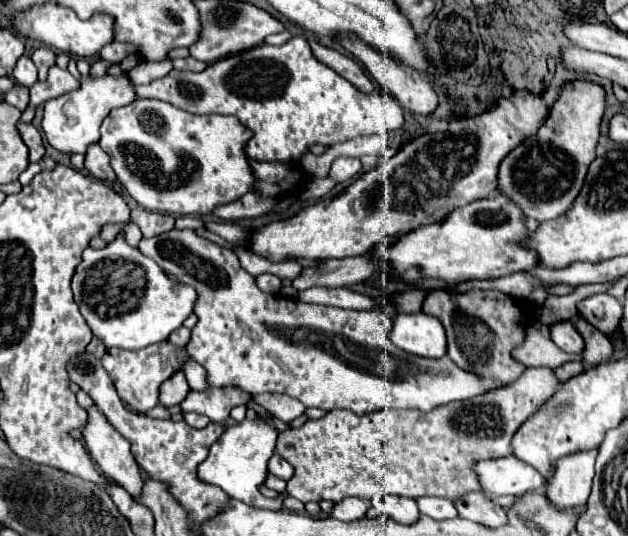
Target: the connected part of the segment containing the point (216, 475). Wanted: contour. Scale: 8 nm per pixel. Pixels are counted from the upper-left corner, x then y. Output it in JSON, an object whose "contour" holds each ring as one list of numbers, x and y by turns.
{"contour":[[256,418,256,420,242,420,234,426,230,426,218,442,212,444,210,454,204,462,200,462,198,466,198,478,204,484,212,484,222,488,230,498,238,498,250,506,260,506,260,508,284,508,284,498,287,493,279,493,277,498,264,498,258,492,258,486,264,482,266,476,266,462,270,460,270,456,274,454,274,446,276,446,276,436,278,432,264,420,264,418]]}

